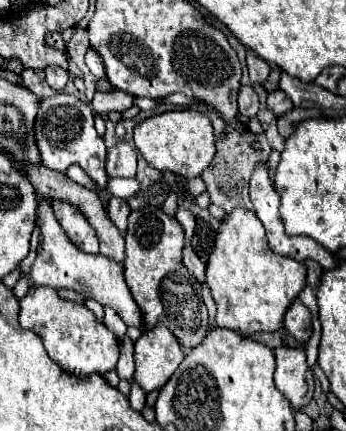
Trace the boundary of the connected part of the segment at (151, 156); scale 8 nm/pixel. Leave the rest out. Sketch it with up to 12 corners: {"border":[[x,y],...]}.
{"border":[[173,110],[139,122],[133,140],[161,172],[201,176],[215,156],[211,120]]}

